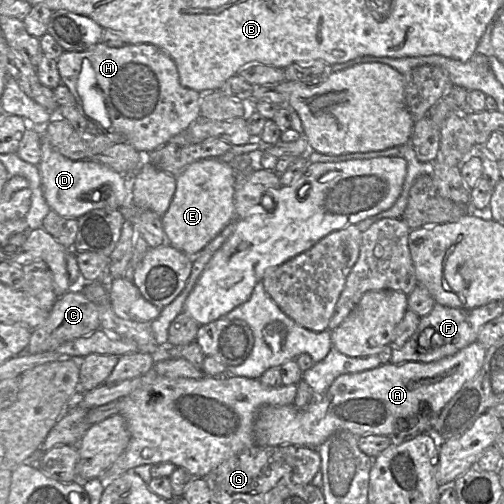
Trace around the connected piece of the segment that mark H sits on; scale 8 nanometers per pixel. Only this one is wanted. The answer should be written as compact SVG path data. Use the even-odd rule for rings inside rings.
M98 42L86 51L66 51L57 59L58 70L61 76L62 83L68 87L72 95L75 97L76 106L80 112L91 121L101 133L104 134L121 134L126 142L132 145L137 151L145 155L151 151L166 145L172 137L180 134L191 126L196 120L201 117L201 99L202 94L198 91L187 88L181 85L178 68L173 59L163 50L152 44L125 44L121 47L109 47L104 43Z

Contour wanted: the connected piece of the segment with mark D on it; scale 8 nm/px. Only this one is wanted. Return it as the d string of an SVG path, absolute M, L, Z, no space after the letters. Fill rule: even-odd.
M43 139L41 150L42 158L37 168L40 172L43 195L50 209L59 215L66 218L78 219L94 209L110 208L119 210L133 205L131 179L127 179L124 175L96 161L71 160L55 150L48 142L44 142ZM98 190L101 194L99 197L101 201L94 202L91 199L91 195Z

